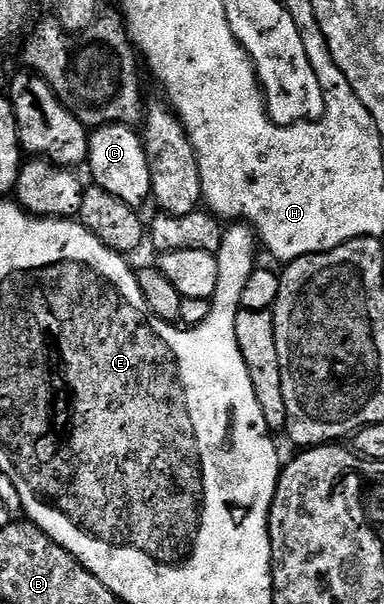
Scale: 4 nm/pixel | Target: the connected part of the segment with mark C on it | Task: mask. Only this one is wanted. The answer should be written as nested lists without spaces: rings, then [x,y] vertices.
[[[124,124],[100,125],[90,133],[90,155],[88,166],[93,184],[124,199],[124,203],[142,207],[151,200],[150,168],[146,158],[146,146],[137,128]]]

